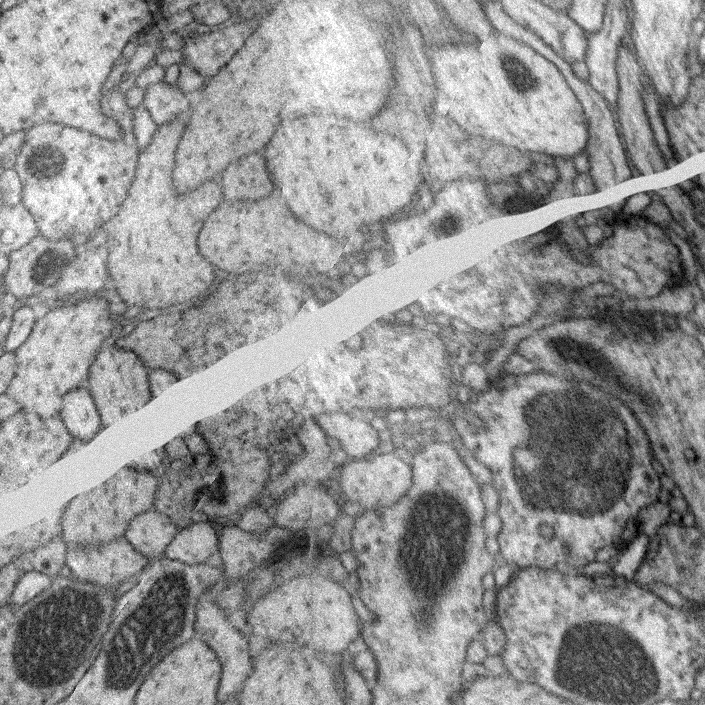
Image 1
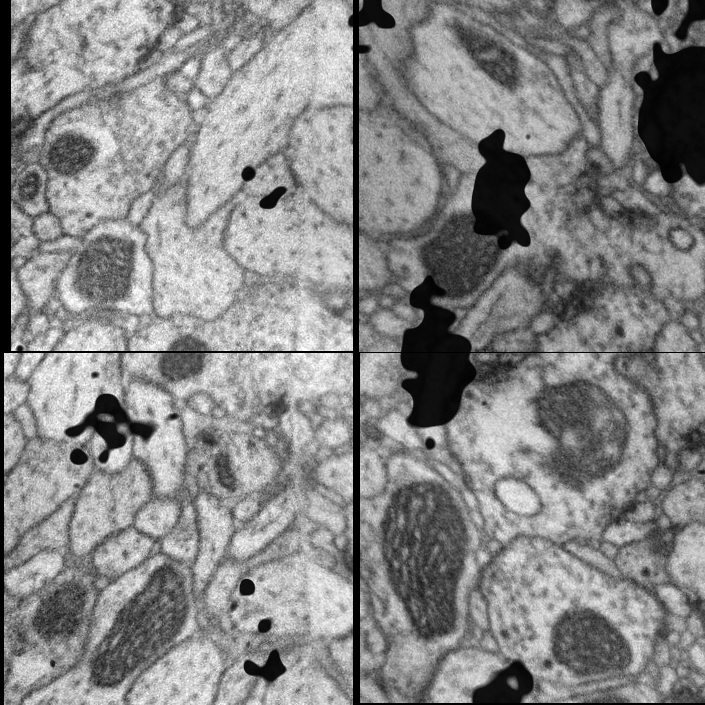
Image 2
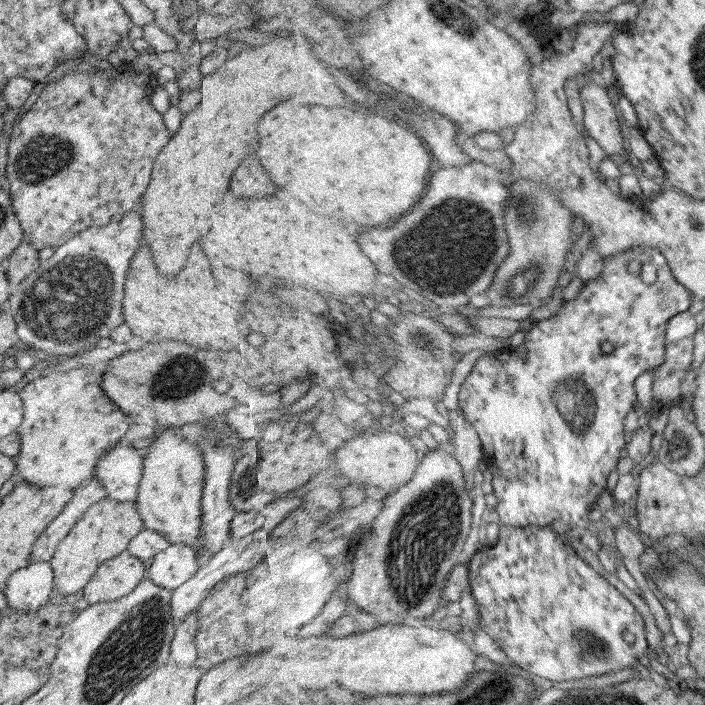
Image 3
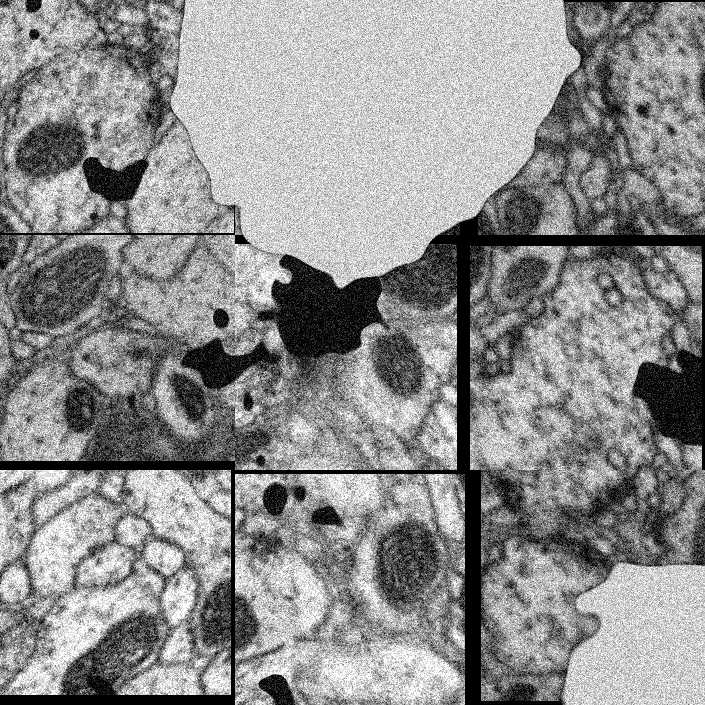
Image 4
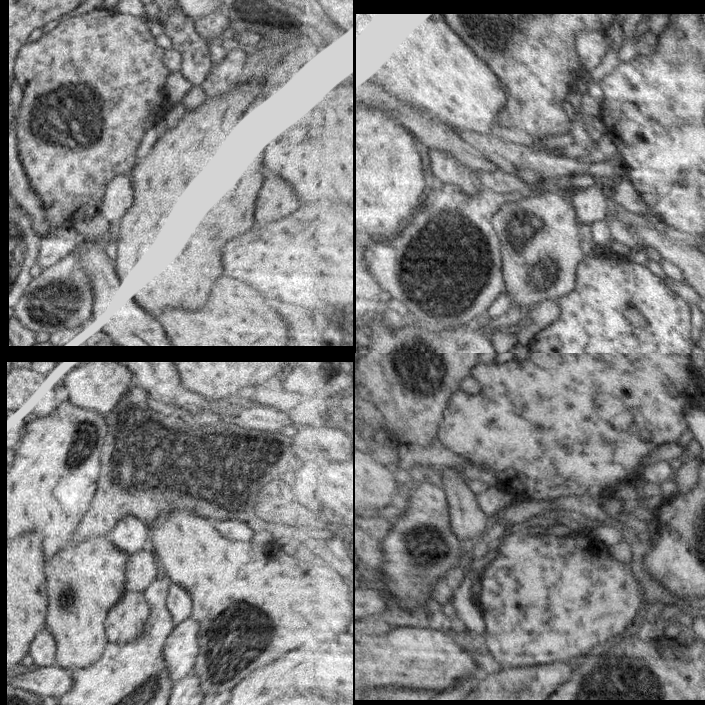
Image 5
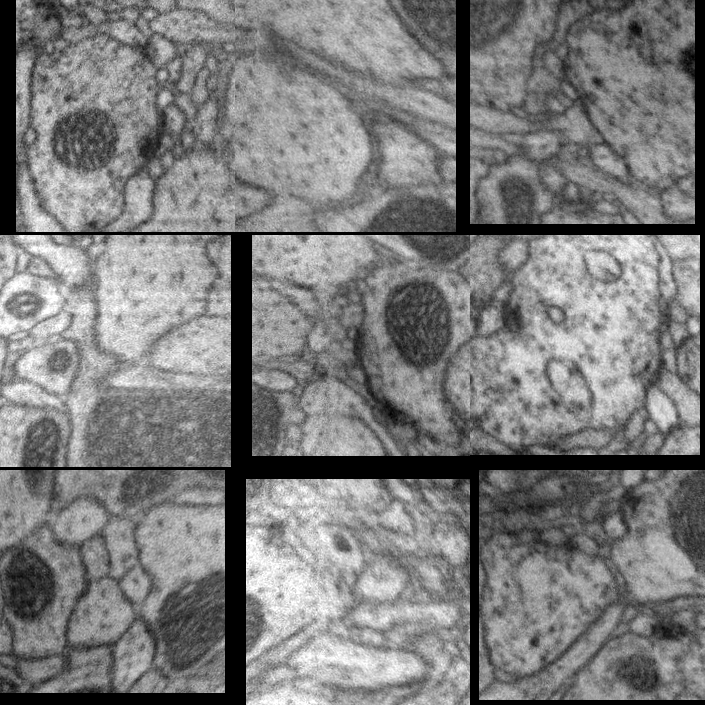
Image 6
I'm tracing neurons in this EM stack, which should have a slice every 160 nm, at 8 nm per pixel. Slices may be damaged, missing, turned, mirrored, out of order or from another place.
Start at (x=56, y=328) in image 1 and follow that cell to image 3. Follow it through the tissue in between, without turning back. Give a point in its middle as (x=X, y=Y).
(x=63, y=411)

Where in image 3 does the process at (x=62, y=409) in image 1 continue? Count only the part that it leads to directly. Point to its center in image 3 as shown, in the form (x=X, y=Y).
(x=119, y=469)

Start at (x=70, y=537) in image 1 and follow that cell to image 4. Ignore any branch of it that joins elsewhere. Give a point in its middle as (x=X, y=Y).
(x=52, y=557)

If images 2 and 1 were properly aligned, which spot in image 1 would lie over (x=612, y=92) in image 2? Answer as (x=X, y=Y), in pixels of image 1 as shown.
(x=586, y=68)

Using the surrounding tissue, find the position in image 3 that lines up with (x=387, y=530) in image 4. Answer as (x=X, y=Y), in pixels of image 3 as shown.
(x=412, y=499)

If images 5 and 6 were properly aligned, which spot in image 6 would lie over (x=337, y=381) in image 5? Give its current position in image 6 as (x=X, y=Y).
(x=349, y=339)

